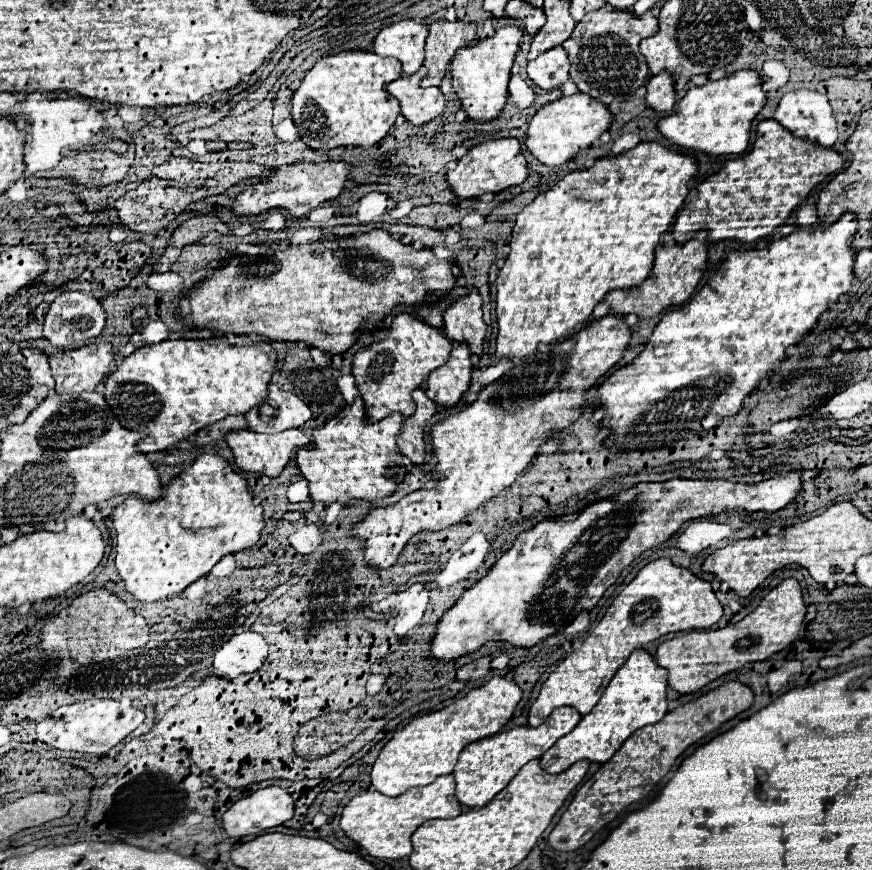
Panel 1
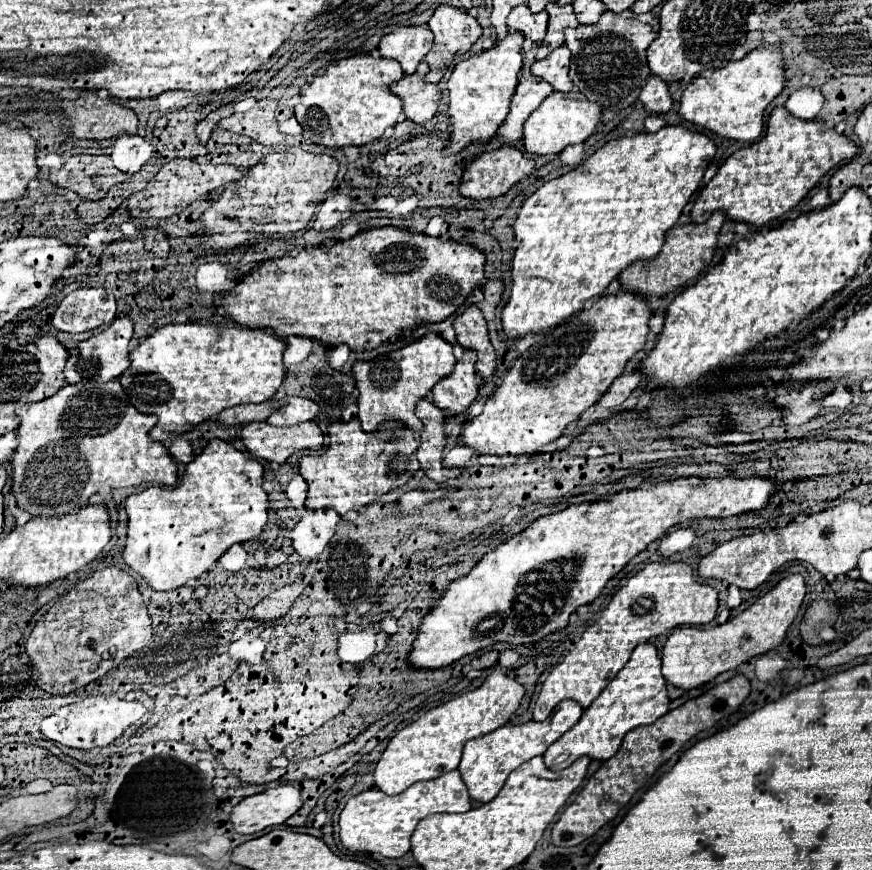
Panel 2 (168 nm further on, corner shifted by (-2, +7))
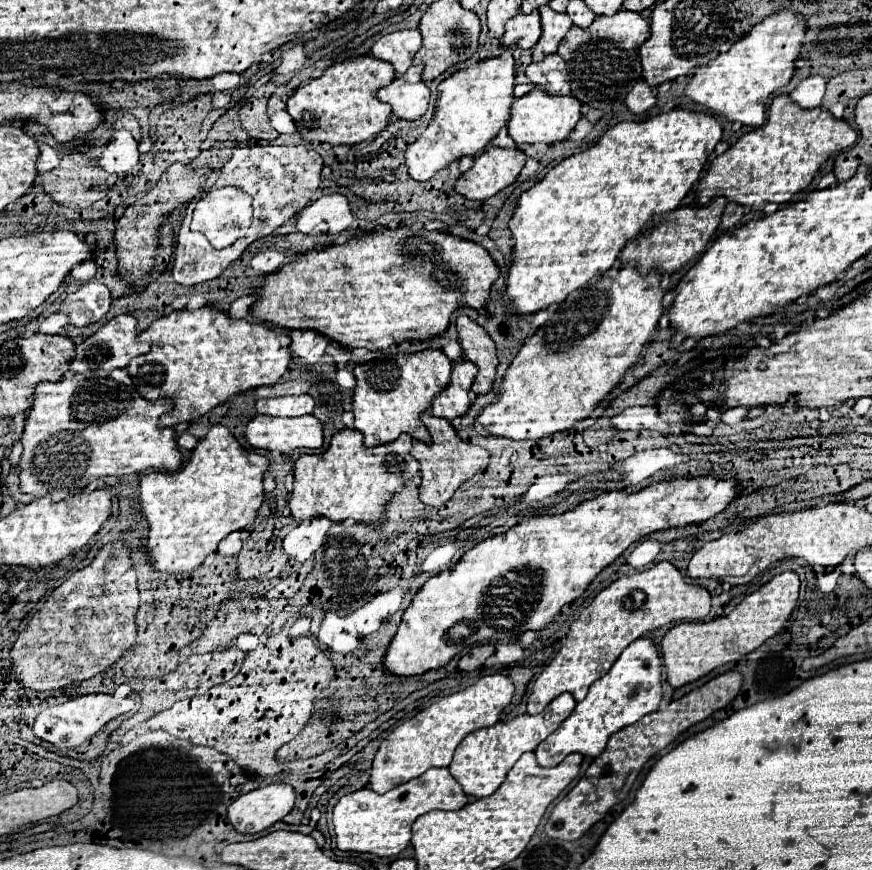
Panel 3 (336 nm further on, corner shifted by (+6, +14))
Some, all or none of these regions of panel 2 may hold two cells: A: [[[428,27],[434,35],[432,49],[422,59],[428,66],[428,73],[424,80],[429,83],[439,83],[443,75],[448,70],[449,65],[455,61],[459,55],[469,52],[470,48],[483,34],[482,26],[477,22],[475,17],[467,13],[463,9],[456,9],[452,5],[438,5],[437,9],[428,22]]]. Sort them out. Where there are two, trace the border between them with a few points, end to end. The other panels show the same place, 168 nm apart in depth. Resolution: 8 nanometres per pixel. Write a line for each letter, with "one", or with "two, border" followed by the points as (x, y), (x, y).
A: one

